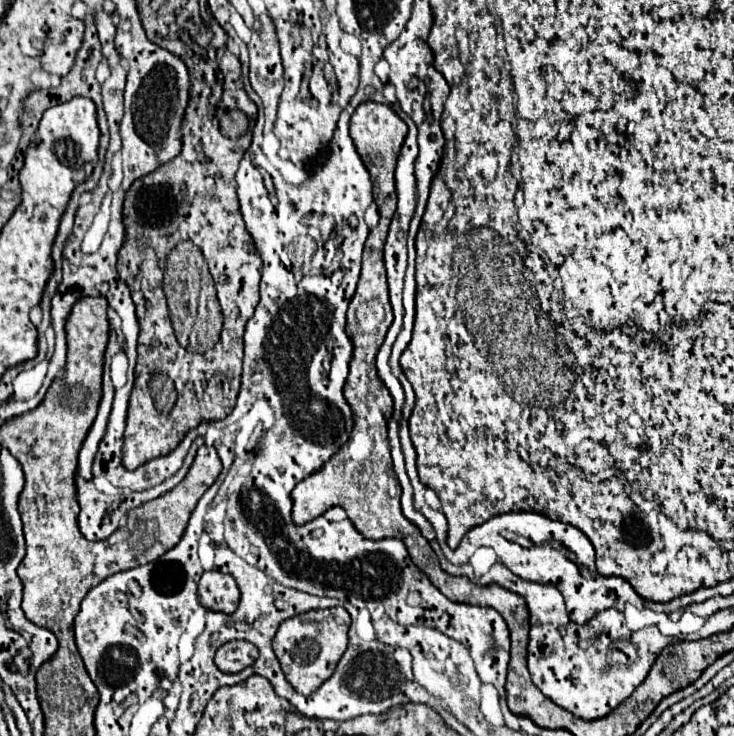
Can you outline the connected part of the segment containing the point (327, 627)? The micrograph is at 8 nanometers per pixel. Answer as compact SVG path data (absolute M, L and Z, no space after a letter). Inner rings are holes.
M327 608L327 610L309 610L303 614L297 614L293 618L287 618L275 638L273 638L273 650L281 662L281 670L287 678L287 682L299 692L313 692L317 690L327 678L331 678L339 658L343 656L347 648L347 630L349 630L351 618L345 608Z

